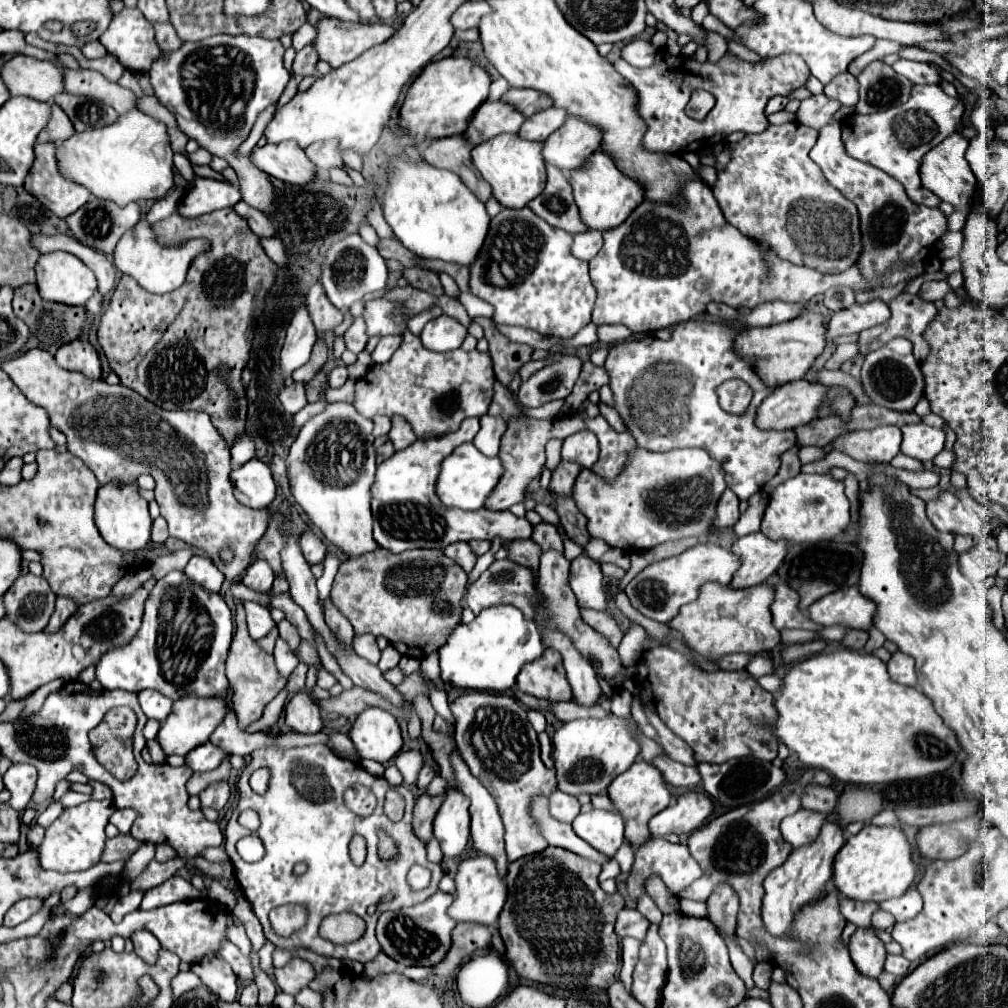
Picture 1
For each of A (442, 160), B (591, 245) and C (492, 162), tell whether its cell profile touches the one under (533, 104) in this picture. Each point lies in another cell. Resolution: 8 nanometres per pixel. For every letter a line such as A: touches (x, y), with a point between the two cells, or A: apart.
A: apart
B: apart
C: apart

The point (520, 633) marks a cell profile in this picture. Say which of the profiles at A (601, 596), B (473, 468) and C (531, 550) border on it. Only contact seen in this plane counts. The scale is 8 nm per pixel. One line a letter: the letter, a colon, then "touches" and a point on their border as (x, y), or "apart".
A: apart
B: apart
C: apart

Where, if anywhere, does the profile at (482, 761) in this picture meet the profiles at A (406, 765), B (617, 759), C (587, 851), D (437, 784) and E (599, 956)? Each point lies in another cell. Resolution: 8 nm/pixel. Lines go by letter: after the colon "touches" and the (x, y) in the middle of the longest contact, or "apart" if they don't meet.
A: apart
B: touches (556, 777)
C: touches (537, 818)
D: apart
E: touches (528, 854)

